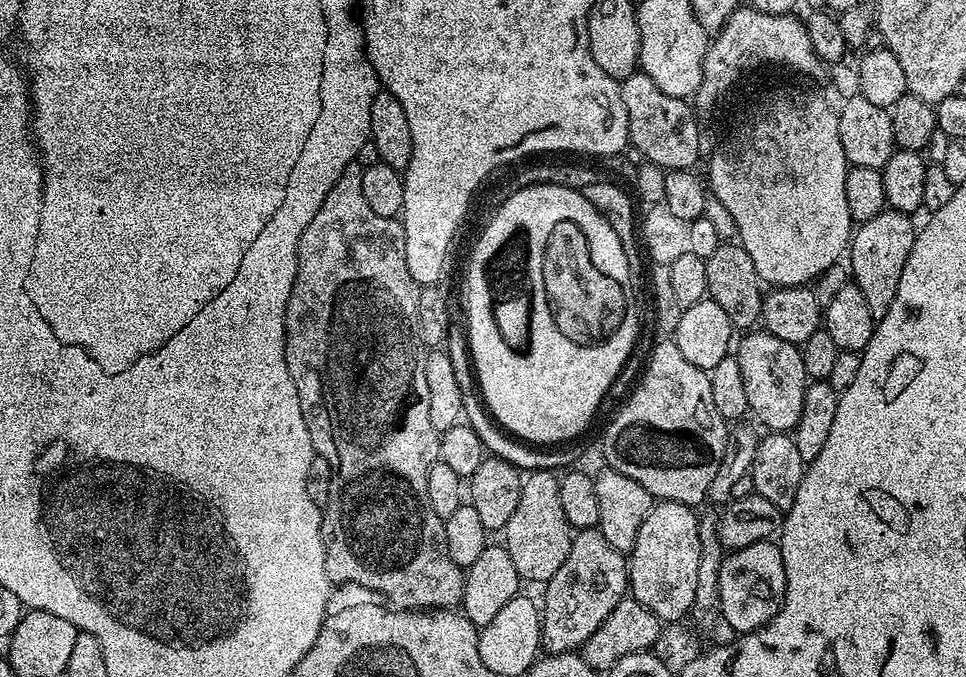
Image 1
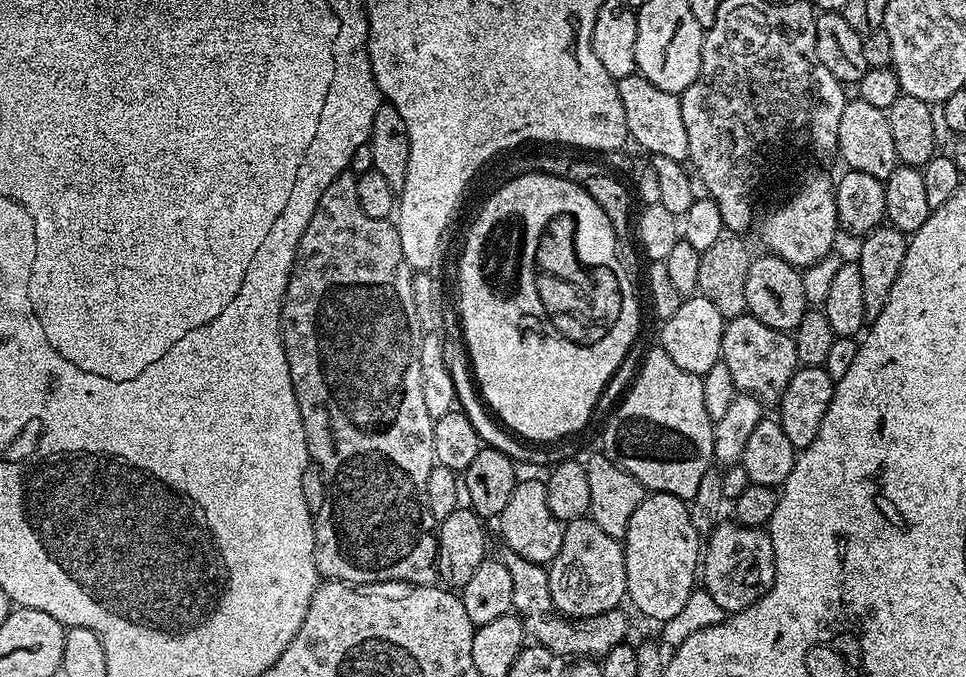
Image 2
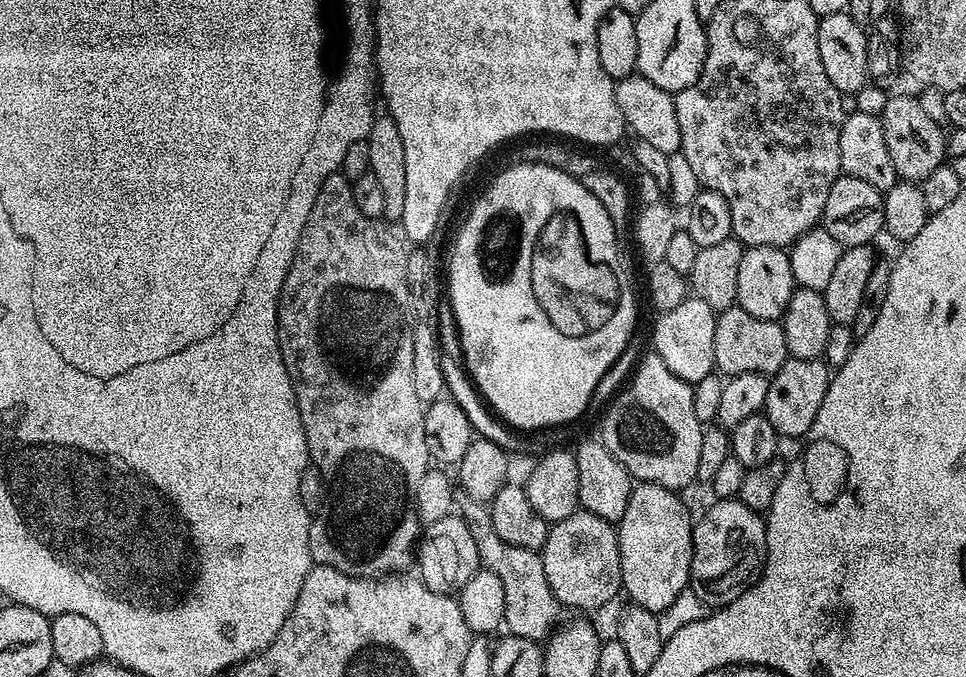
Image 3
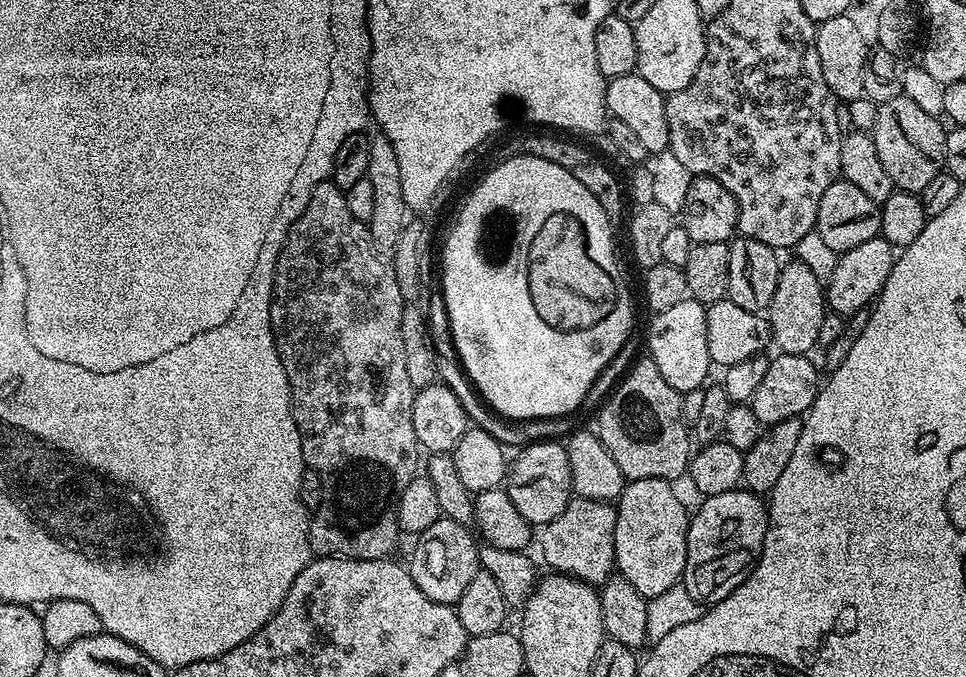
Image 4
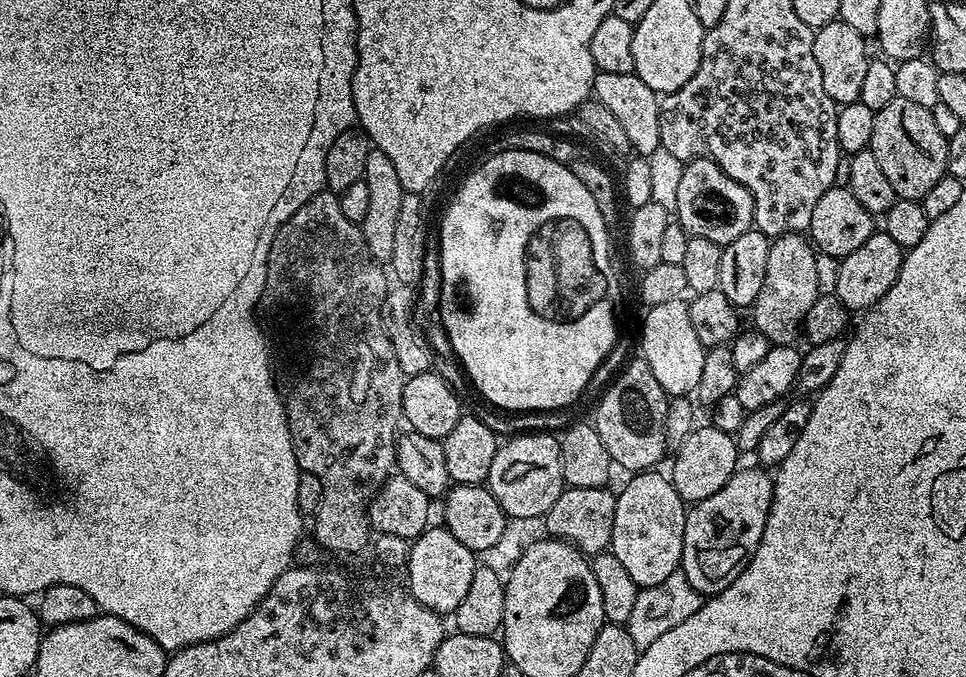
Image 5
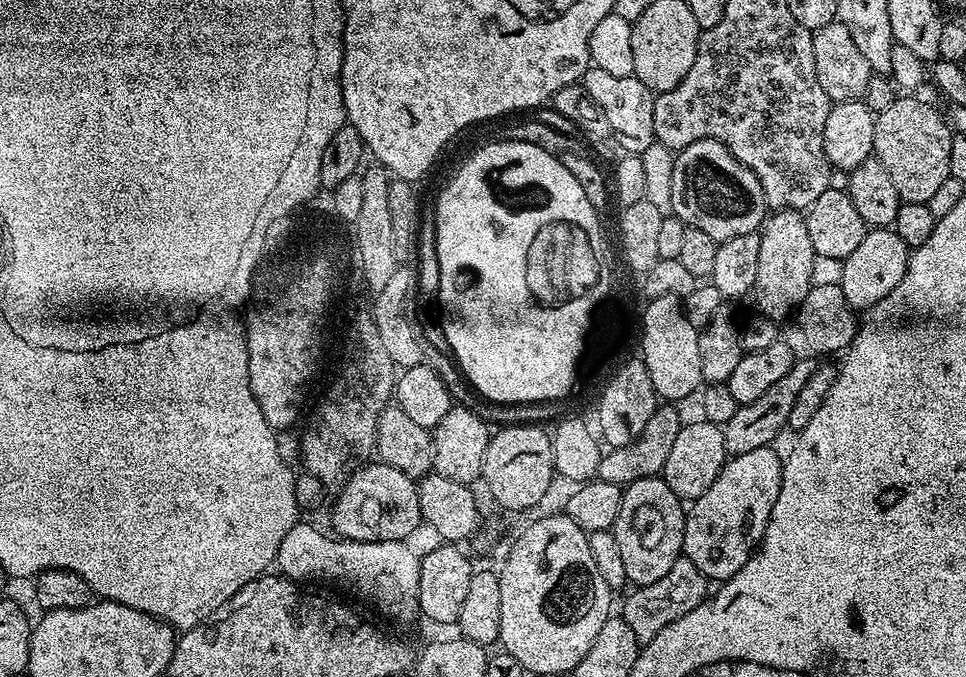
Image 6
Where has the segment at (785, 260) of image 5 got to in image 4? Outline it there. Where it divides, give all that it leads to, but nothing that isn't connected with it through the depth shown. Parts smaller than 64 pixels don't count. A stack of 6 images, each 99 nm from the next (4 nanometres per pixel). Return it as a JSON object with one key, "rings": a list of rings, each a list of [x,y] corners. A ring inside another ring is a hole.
{"rings":[[[789,259],[778,274],[778,286],[774,286],[774,298],[766,309],[766,319],[771,328],[771,343],[777,344],[783,354],[803,356],[817,347],[816,339],[826,314],[826,288],[821,280],[814,278],[810,266],[801,260]]]}

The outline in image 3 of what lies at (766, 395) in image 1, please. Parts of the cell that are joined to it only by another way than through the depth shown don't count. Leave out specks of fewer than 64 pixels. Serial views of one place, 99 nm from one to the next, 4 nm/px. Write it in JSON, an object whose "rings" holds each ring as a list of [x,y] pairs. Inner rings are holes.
{"rings":[[[739,306],[727,308],[716,318],[714,356],[717,371],[727,377],[742,373],[771,376],[789,359],[783,325],[775,320],[758,319]]]}

